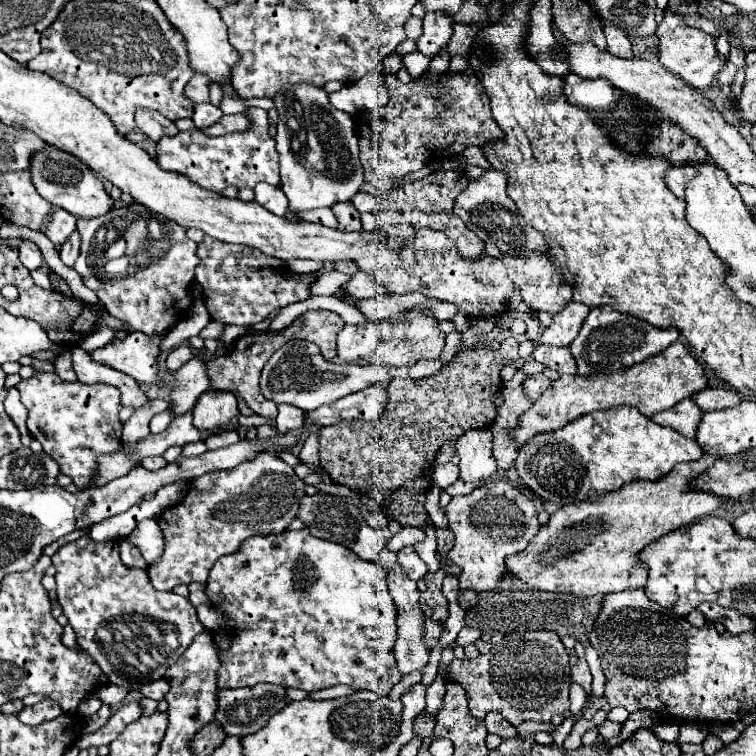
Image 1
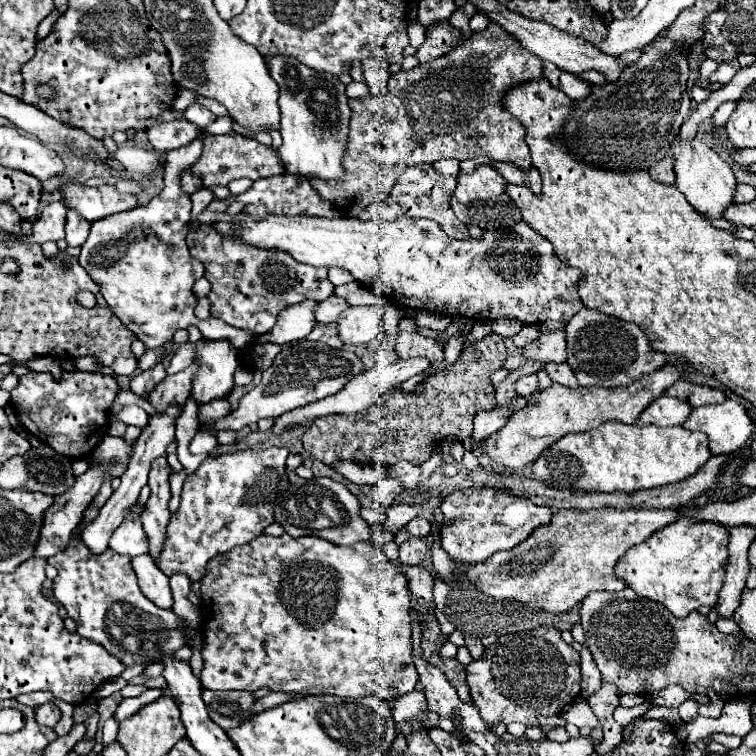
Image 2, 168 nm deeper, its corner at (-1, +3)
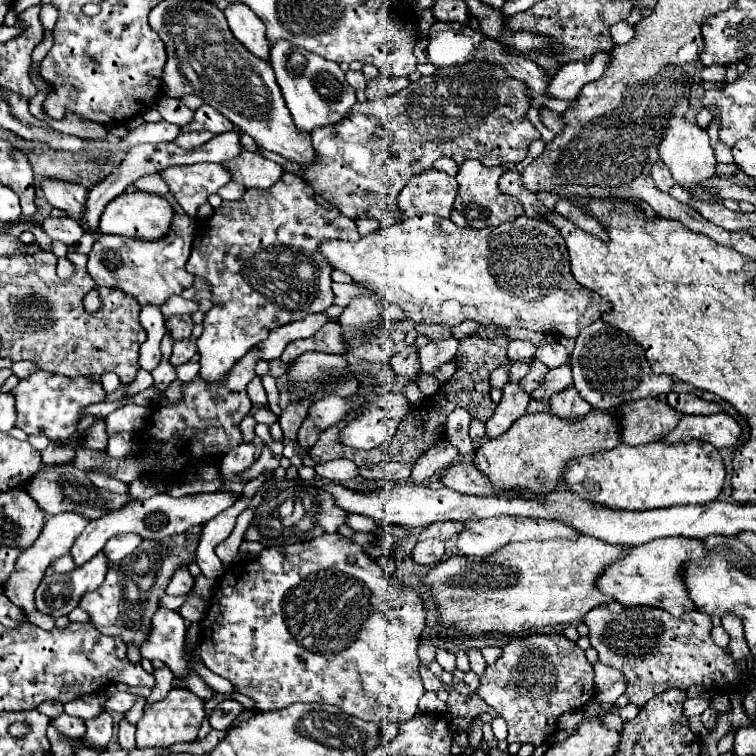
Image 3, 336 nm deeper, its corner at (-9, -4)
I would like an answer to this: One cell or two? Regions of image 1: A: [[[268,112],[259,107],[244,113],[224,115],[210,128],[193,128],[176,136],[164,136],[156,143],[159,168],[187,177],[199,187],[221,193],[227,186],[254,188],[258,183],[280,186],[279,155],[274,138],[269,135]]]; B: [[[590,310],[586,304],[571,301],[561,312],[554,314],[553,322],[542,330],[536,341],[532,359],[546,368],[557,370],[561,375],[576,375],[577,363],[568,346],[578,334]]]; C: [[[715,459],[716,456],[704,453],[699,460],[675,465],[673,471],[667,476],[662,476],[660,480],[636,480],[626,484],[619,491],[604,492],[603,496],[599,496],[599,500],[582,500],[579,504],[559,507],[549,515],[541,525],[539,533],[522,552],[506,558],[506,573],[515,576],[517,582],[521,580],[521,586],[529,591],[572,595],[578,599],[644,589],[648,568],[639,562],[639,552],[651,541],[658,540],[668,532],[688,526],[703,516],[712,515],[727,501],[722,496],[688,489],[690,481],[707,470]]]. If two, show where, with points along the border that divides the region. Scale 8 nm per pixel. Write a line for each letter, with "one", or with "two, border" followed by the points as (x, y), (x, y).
A: two, border (244, 112), (251, 121), (250, 127), (245, 131), (222, 135), (208, 135), (202, 131)
B: two, border (536, 344), (552, 346), (567, 347)
C: one

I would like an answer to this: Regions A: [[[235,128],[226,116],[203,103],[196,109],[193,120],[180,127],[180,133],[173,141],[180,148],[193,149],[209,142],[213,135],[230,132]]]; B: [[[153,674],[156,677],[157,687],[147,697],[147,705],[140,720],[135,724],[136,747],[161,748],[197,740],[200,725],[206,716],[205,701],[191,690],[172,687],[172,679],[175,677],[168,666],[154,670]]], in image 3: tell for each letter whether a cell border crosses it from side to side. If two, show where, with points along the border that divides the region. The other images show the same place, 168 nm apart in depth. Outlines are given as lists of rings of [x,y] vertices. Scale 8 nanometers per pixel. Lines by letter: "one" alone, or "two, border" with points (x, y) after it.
A: two, border (179, 134), (192, 130), (207, 130), (212, 135)
B: two, border (171, 686), (163, 697), (147, 705)

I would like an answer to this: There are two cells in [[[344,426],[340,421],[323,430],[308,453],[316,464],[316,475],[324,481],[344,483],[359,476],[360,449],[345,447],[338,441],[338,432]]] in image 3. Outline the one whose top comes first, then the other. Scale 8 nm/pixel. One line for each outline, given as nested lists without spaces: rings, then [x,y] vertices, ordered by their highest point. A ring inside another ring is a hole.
[[[340,421],[339,424],[326,428],[319,435],[316,444],[308,453],[314,464],[323,464],[336,459],[348,459],[360,467],[360,449],[345,447],[338,441],[338,432],[344,426],[345,423]]]
[[[336,459],[318,464],[315,466],[316,475],[324,481],[344,483],[347,480],[353,480],[359,476],[359,466],[356,466],[352,460]]]

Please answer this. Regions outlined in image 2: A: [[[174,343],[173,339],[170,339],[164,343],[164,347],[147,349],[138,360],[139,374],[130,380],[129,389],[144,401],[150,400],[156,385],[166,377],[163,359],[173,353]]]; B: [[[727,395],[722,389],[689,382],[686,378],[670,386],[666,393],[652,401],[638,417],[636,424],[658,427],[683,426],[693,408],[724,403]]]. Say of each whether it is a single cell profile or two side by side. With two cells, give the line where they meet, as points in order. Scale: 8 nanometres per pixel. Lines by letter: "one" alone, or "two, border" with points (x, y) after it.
A: two, border (162, 360), (151, 368), (139, 371)
B: two, border (664, 394), (679, 398), (692, 408)

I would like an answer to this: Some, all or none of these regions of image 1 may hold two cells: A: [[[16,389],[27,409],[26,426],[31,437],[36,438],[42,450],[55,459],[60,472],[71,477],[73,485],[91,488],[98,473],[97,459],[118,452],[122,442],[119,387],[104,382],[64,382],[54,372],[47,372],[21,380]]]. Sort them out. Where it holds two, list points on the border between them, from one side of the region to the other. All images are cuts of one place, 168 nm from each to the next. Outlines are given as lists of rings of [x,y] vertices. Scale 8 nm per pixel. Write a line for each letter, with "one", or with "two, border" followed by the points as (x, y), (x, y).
A: one

